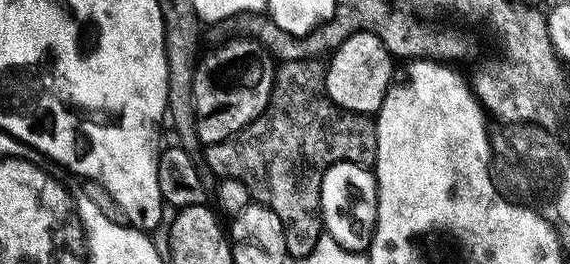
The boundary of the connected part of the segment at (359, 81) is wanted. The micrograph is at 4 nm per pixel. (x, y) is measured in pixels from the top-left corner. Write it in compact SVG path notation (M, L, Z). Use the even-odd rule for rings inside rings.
M368 31L357 33L343 42L336 51L332 51L329 56L331 64L325 67L323 75L323 90L328 99L339 108L340 111L352 115L374 116L381 109L381 101L385 97L388 87L393 82L393 57L385 49L385 45L376 35Z

